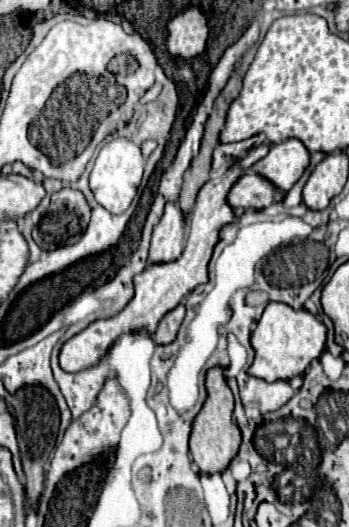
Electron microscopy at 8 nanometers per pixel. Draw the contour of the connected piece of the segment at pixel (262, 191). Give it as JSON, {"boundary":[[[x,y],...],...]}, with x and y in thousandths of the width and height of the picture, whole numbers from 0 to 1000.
{"boundary":[[[713,324],[691,332],[691,340],[662,355],[650,381],[668,397],[673,393],[759,397],[788,381],[794,370],[799,370],[799,359],[771,340]]]}

